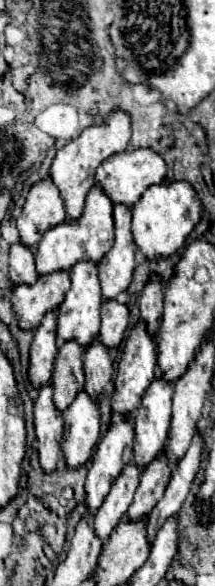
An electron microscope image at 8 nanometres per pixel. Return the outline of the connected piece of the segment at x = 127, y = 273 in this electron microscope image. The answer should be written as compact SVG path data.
M117 203L113 209L113 217L115 217L115 243L99 261L99 281L105 299L115 299L121 291L129 287L133 279L137 253L131 233L131 207Z

